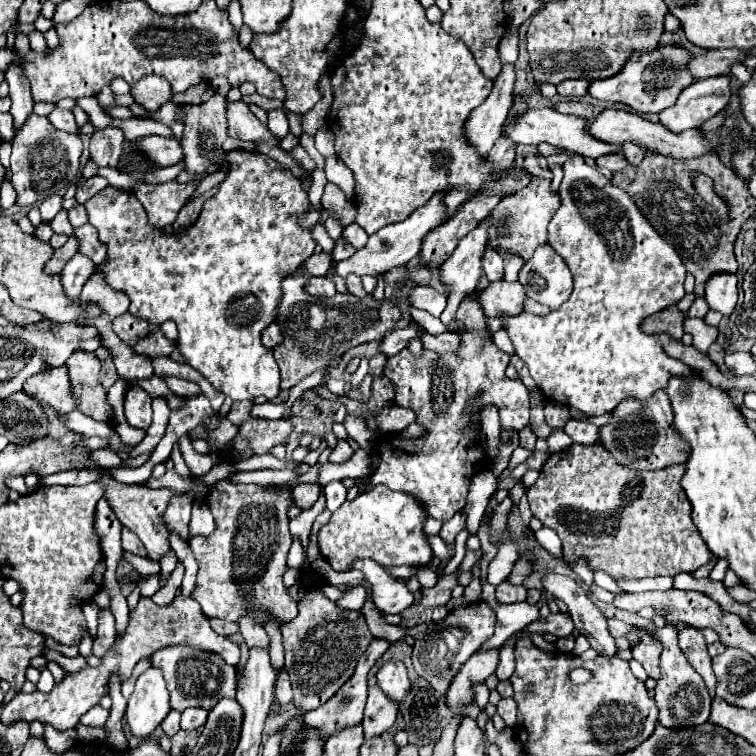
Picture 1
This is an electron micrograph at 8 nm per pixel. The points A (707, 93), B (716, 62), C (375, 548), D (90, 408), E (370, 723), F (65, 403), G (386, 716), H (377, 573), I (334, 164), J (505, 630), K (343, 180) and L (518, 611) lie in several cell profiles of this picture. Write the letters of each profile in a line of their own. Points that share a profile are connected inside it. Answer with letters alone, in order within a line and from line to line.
A
B
C
D
E G
F
H
I K
J L

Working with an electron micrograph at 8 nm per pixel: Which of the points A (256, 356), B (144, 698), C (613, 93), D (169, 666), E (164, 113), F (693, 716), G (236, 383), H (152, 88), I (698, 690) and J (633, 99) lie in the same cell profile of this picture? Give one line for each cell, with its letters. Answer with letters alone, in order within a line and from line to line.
A G
B
C J
D
E
F I
H

